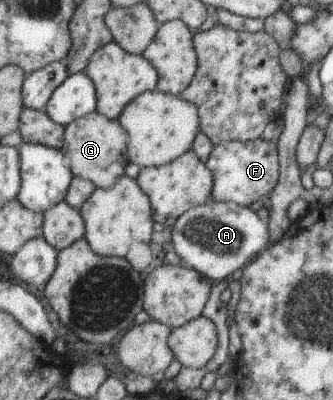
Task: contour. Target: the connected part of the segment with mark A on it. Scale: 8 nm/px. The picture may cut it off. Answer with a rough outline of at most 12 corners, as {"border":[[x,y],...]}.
{"border":[[213,198],[171,226],[182,263],[217,283],[268,241],[248,207]]}

